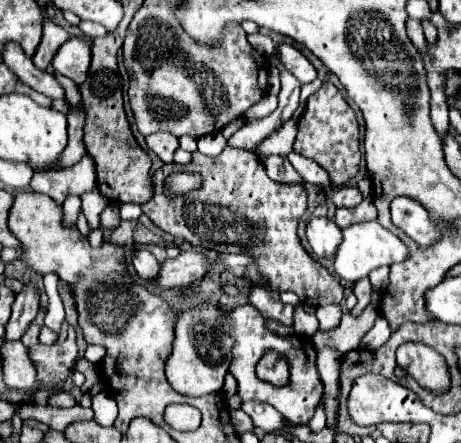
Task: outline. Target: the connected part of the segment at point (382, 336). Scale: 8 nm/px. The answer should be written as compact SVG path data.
M380 315L374 323L374 327L364 335L360 347L368 347L370 351L374 351L376 347L382 347L386 341L390 339L390 327L388 327L388 321Z

